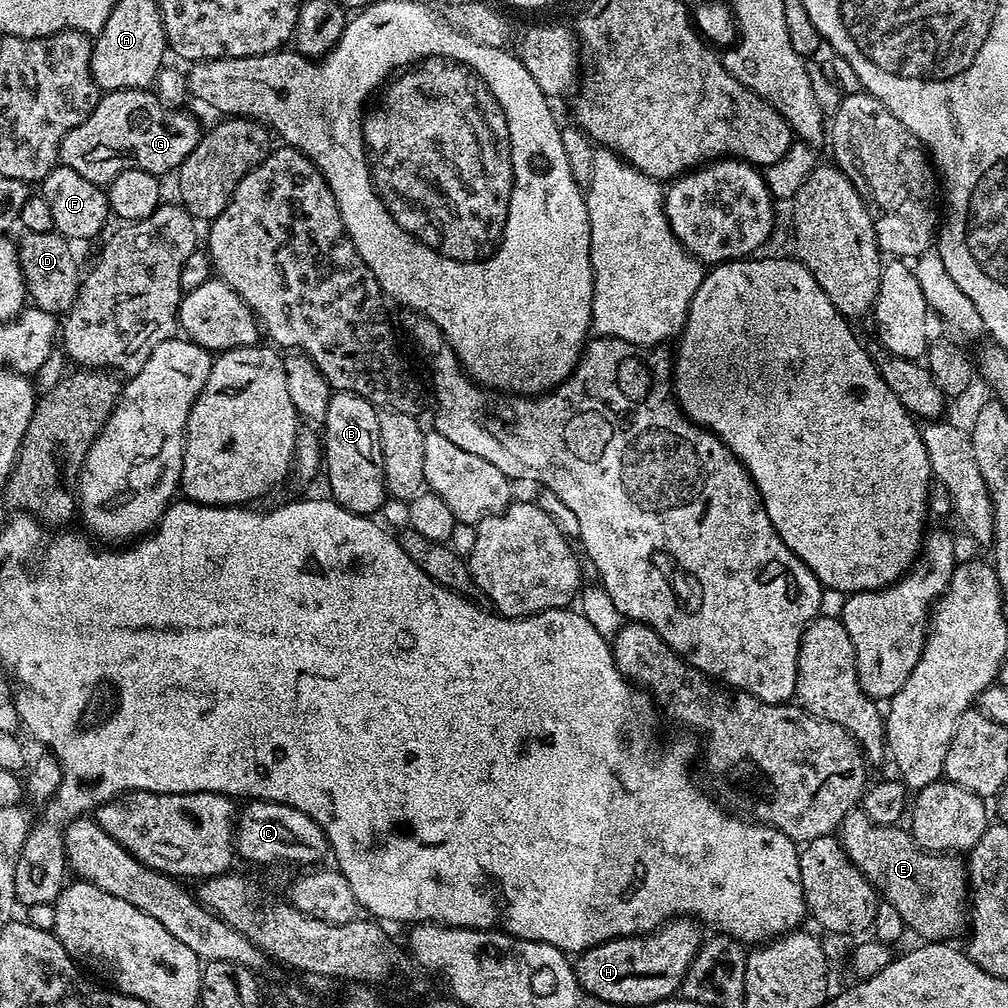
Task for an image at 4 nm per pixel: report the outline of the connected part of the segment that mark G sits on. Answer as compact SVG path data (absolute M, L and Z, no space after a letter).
M131 88L130 90L114 90L105 92L97 99L94 110L74 130L66 134L60 143L59 163L70 170L78 170L82 178L95 184L106 186L122 170L141 168L161 178L167 172L175 173L180 164L198 146L202 135L202 127L188 112L179 112L176 106L169 106L161 100L155 91L148 88Z

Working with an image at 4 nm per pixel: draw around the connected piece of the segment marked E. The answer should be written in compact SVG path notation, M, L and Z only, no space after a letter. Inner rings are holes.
M857 806L846 814L838 829L840 845L854 866L858 866L865 878L885 901L888 901L904 919L905 929L917 932L924 942L948 942L966 928L966 897L970 888L966 883L966 864L959 855L926 852L919 848L912 838L911 831L895 824L875 824L866 815L863 807Z

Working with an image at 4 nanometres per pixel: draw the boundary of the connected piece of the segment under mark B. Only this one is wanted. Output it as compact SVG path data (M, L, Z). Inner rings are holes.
M333 391L322 425L322 472L328 475L331 499L356 516L379 513L386 499L377 415L376 405L366 398Z

